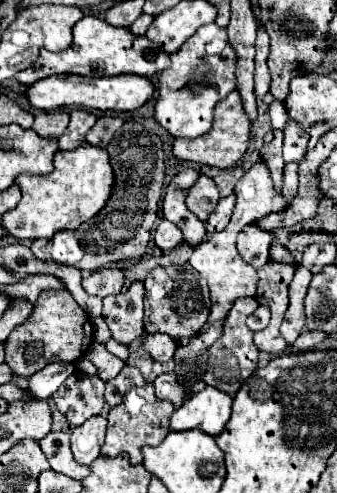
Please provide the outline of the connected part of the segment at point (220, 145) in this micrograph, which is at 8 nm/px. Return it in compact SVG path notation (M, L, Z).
M234 91L218 103L218 109L214 111L214 125L212 125L210 133L204 133L202 137L196 137L196 139L176 139L174 141L174 157L182 159L182 161L228 169L246 153L248 139L250 139L250 119L246 117L246 113L242 109L240 95Z

